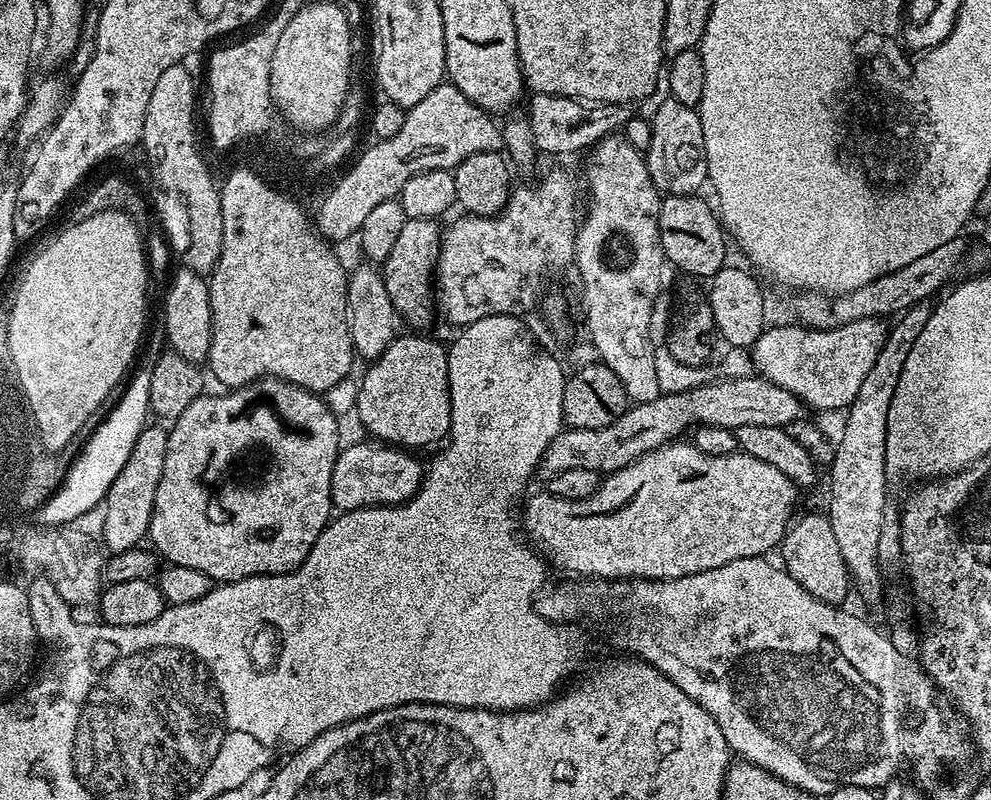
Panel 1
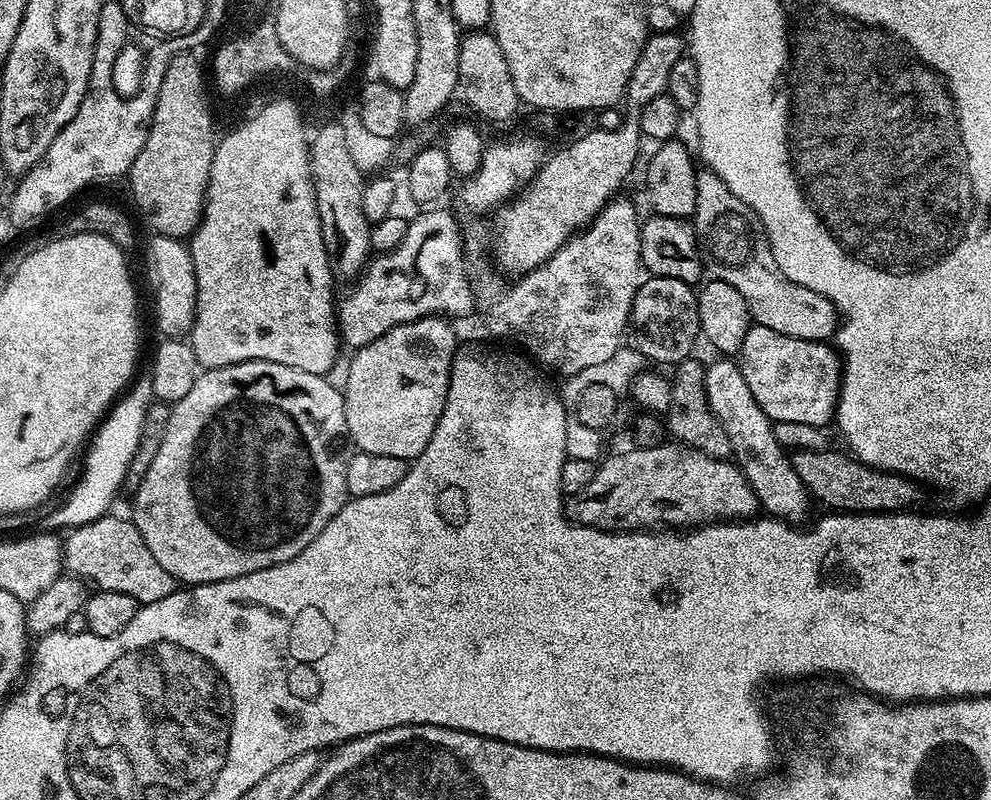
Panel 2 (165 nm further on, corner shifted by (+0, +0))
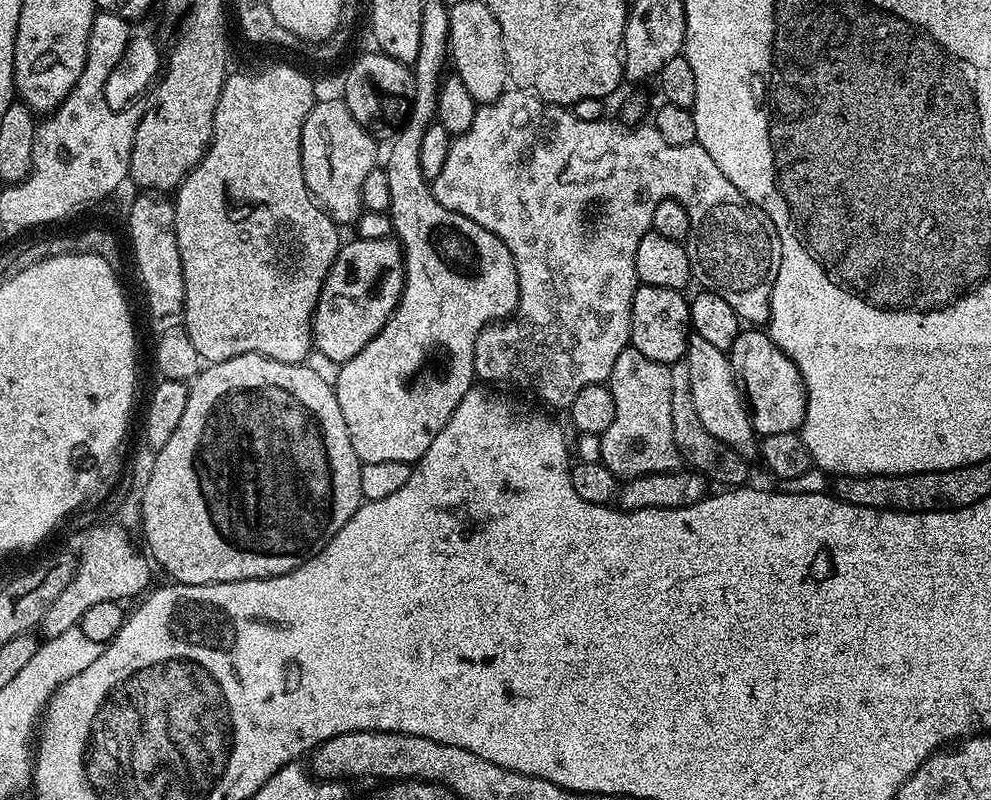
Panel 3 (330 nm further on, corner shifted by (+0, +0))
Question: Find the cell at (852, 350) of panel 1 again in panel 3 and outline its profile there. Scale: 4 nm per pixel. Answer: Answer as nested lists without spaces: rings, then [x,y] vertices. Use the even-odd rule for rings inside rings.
[[[742,330],[730,349],[732,369],[742,385],[742,395],[752,417],[752,429],[757,437],[786,434],[804,427],[808,409],[808,391],[794,362],[764,330]]]

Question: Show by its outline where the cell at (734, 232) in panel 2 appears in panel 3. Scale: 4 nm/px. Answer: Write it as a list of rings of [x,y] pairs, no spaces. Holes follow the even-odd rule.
[[[519,90],[505,91],[492,104],[481,104],[474,114],[474,122],[470,130],[453,139],[450,154],[446,154],[446,166],[442,166],[442,174],[431,181],[432,193],[446,210],[454,210],[490,230],[498,238],[502,238],[504,245],[510,250],[514,258],[514,266],[518,274],[518,306],[514,315],[503,321],[484,328],[478,334],[478,342],[474,342],[474,370],[475,379],[488,386],[504,386],[513,384],[516,388],[525,388],[533,392],[540,400],[545,400],[552,408],[571,409],[578,390],[591,384],[603,384],[607,381],[610,370],[622,354],[622,350],[629,347],[632,338],[632,303],[638,287],[634,258],[638,254],[638,242],[644,233],[649,231],[650,224],[646,219],[646,208],[640,205],[640,196],[652,196],[652,204],[663,200],[677,200],[683,204],[686,214],[690,218],[692,234],[690,237],[690,255],[692,258],[692,275],[695,283],[700,283],[701,289],[716,292],[734,306],[734,314],[738,314],[741,321],[748,326],[764,326],[768,323],[768,316],[772,312],[772,291],[776,281],[776,268],[780,264],[780,239],[774,222],[758,206],[751,204],[746,197],[718,170],[714,158],[706,154],[704,147],[698,143],[686,146],[670,146],[666,138],[651,123],[644,122],[639,126],[629,126],[615,119],[601,118],[594,122],[582,122],[567,107],[559,104],[548,104],[537,96]]]

